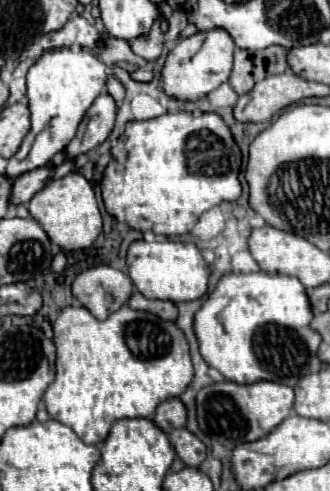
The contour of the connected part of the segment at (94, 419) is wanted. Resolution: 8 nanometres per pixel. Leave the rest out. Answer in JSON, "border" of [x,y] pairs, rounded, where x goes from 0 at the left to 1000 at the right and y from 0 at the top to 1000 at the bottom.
{"border":[[[245,621],[197,625],[161,658],[161,699],[173,711],[167,776],[142,788],[130,817],[155,853],[209,866],[276,906],[312,902],[336,862],[355,853],[464,849],[488,817],[542,809],[585,776],[585,743],[555,674],[530,658],[494,658],[482,646],[403,633],[385,621],[318,654],[288,650]]]}

